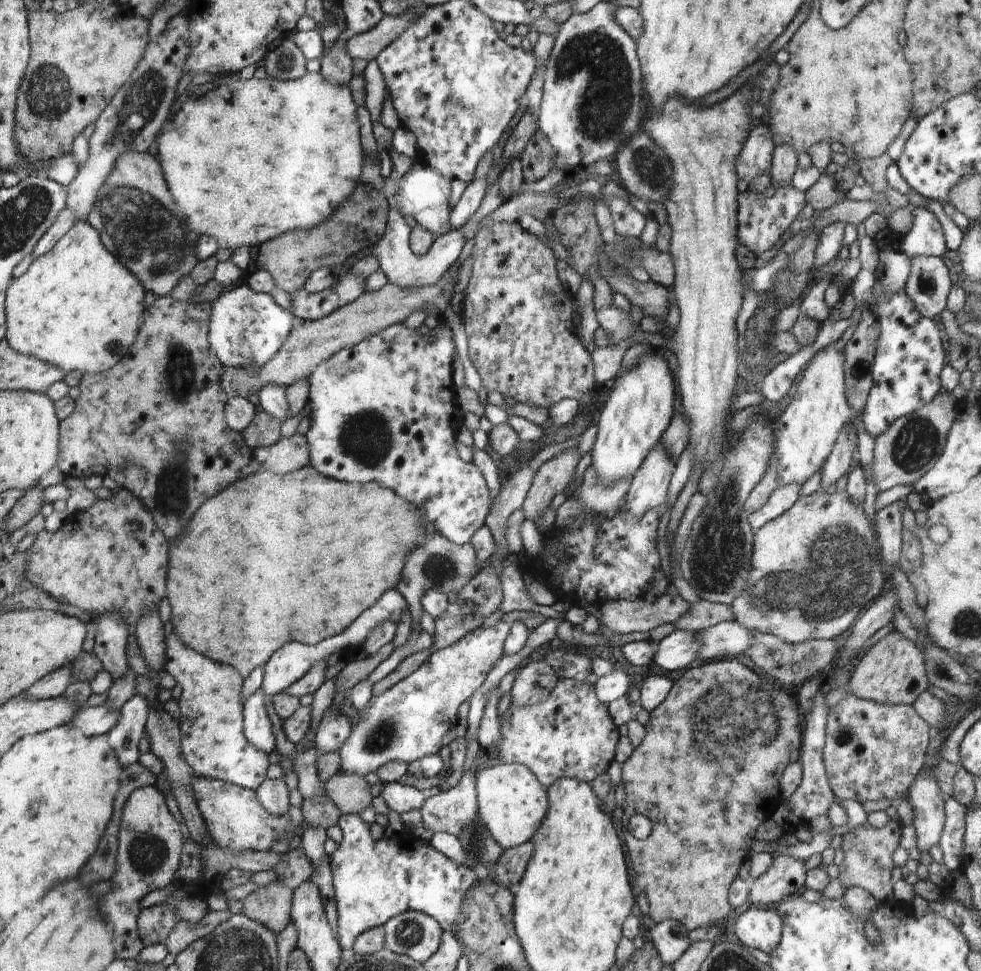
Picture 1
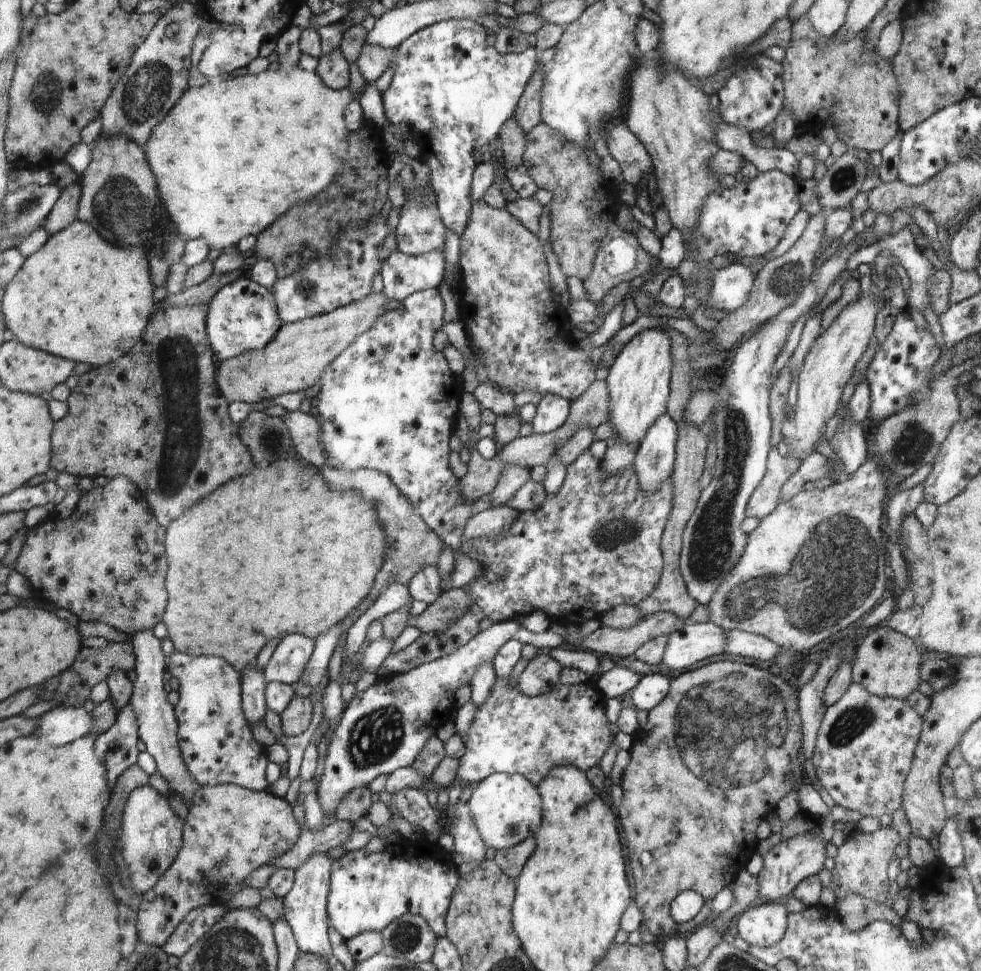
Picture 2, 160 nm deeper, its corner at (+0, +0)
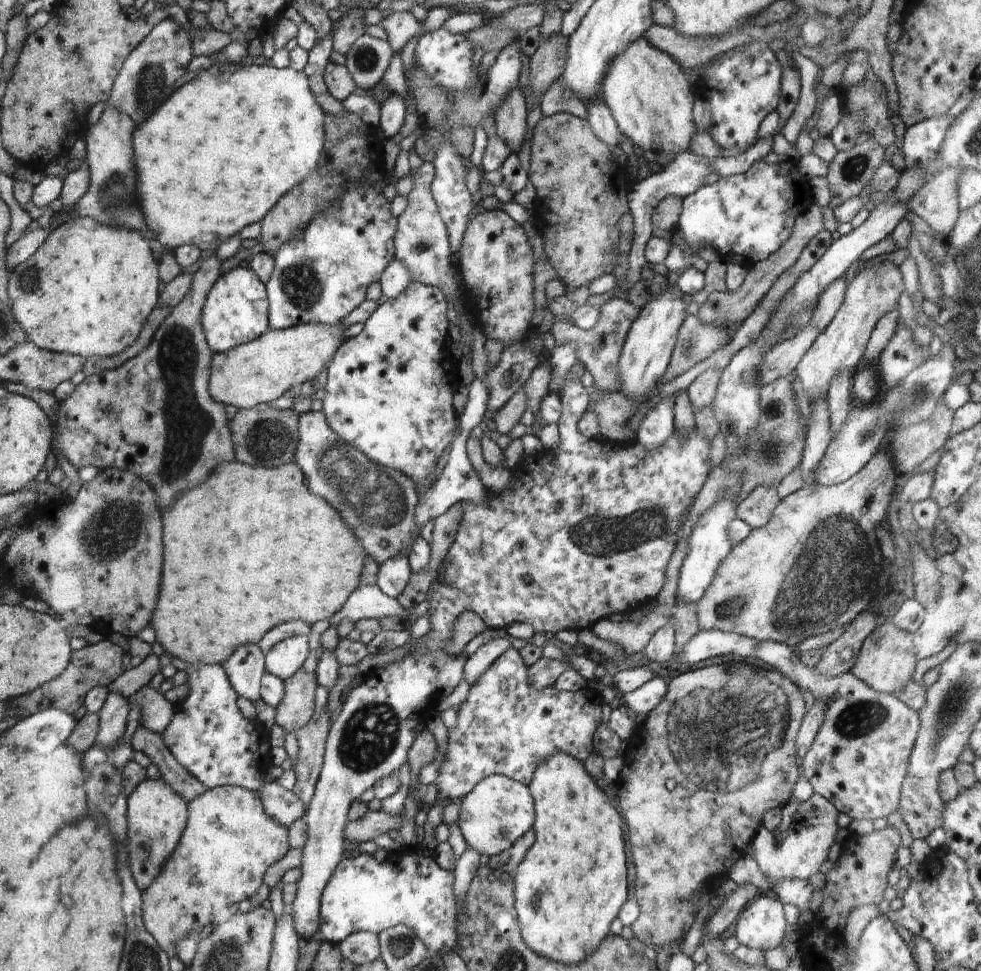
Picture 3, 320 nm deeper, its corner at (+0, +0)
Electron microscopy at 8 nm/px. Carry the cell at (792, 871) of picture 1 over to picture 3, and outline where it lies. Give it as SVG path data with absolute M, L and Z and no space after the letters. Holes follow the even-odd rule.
M816 792L803 801L797 810L797 819L786 830L786 836L780 843L775 842L776 833L770 833L759 827L751 843L754 860L760 872L766 876L769 886L774 886L782 878L798 878L809 880L820 871L823 862L829 858L829 850L835 844L835 837L839 830L837 819L838 810Z

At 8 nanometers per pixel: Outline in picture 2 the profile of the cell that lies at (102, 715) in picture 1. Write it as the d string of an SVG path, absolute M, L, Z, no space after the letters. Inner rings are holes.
M58 705L57 708L42 715L40 721L36 733L44 736L48 744L55 746L65 746L85 735L90 735L94 724L92 714L85 712L80 706L73 708Z

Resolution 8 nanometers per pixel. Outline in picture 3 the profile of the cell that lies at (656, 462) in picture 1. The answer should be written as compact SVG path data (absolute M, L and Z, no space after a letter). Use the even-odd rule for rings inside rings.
M676 393L660 400L642 416L636 442L642 444L646 450L662 448L664 442L674 434L675 418L672 410L674 402L676 402Z

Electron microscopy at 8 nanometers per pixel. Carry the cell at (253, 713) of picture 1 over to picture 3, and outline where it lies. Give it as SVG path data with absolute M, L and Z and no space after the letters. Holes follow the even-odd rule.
M256 644L238 648L234 656L222 662L230 684L252 703L261 698L261 680L265 674L265 653Z

